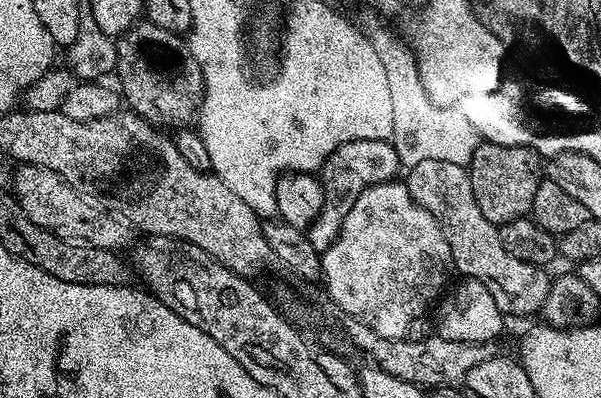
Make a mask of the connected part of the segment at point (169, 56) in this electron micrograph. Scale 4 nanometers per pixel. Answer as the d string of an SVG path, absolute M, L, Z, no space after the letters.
M141 20L131 26L125 34L115 39L116 43L116 69L115 77L120 77L119 89L122 91L123 101L131 113L151 122L157 128L172 126L171 128L184 128L188 122L200 113L200 100L202 97L202 83L200 69L194 56L188 50L188 43L181 35L166 32L166 28L158 28L158 24Z

